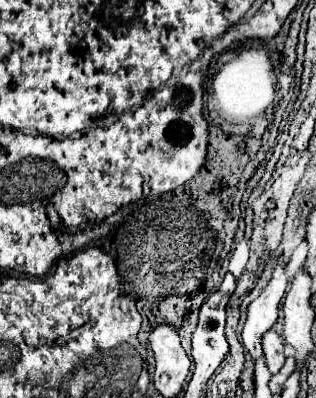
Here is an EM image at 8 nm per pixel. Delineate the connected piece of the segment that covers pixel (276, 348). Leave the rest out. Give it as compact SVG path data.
M269 330L269 332L265 332L261 344L263 344L263 354L265 354L265 360L267 360L271 374L277 374L283 368L283 362L285 362L281 336L275 330Z

